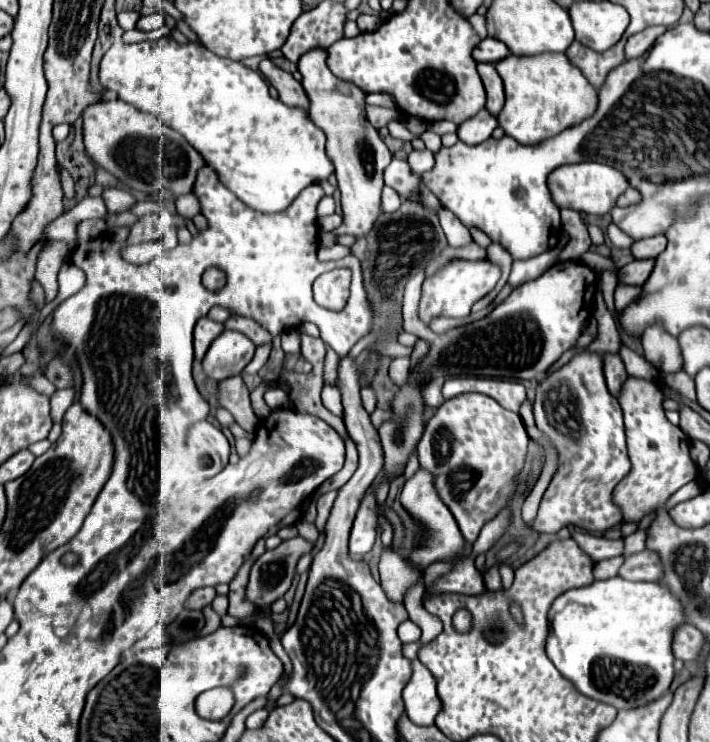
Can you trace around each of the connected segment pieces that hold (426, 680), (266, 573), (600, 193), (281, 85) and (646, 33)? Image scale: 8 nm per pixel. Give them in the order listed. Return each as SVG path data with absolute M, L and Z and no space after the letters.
M412 661L412 667L414 673L402 691L406 715L416 725L434 725L434 719L442 709L442 703L436 695L436 683L420 661Z
M302 537L282 541L276 549L266 551L252 565L250 581L246 585L246 599L258 609L272 605L290 589L300 555L310 551L312 543Z
M578 163L578 165L564 165L554 169L548 175L548 191L552 201L560 209L574 209L574 211L584 211L590 215L604 215L608 213L618 195L626 191L630 185L626 183L626 177L620 171L614 171L612 167L606 167L602 163Z
M262 59L260 63L260 71L264 75L268 75L268 81L276 87L278 95L280 95L280 101L288 107L298 107L302 111L310 111L310 99L304 91L304 87L286 71L278 69L270 59Z
M646 27L644 31L632 35L626 43L626 59L634 59L638 55L644 55L652 47L656 37L660 37L664 31L666 31L666 27Z

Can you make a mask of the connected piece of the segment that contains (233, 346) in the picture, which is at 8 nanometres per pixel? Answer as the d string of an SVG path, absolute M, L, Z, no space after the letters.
M224 331L214 339L206 353L202 367L204 373L216 381L238 375L254 357L254 343L236 331Z

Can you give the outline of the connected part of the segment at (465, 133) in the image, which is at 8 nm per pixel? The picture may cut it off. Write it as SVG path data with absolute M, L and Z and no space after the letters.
M482 109L474 117L466 119L462 125L458 125L456 133L458 133L460 141L464 141L468 145L478 145L478 143L486 141L492 135L496 125L498 125L496 119L486 109Z

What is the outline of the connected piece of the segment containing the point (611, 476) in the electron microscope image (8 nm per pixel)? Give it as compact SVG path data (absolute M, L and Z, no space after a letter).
M580 351L566 365L548 373L536 387L534 401L536 427L548 437L550 445L558 455L558 469L542 497L538 517L532 525L536 533L558 533L568 523L592 533L604 533L622 521L620 509L612 503L612 491L616 483L630 471L630 461L626 453L622 409L606 387L602 365L604 363L598 353Z

